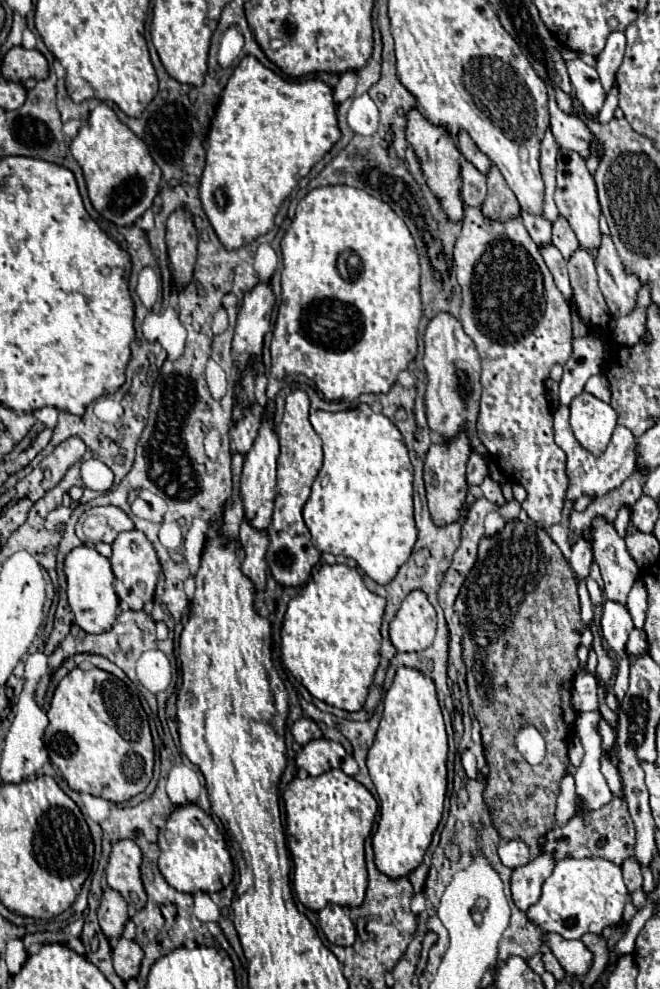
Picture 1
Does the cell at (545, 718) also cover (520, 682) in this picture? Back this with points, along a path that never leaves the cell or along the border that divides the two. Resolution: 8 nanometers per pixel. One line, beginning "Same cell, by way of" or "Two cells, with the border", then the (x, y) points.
Same cell, by way of (532, 699)

